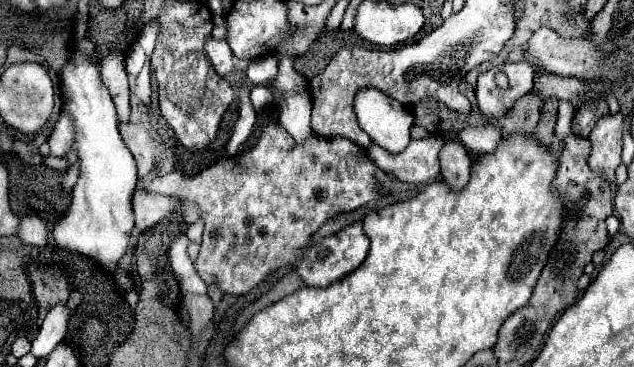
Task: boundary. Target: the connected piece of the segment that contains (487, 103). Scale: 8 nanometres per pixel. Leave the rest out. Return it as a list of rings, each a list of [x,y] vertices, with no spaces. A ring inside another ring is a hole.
[[[528,62],[500,64],[480,74],[476,84],[476,100],[486,116],[500,118],[512,104],[528,94],[534,86],[534,66]]]

